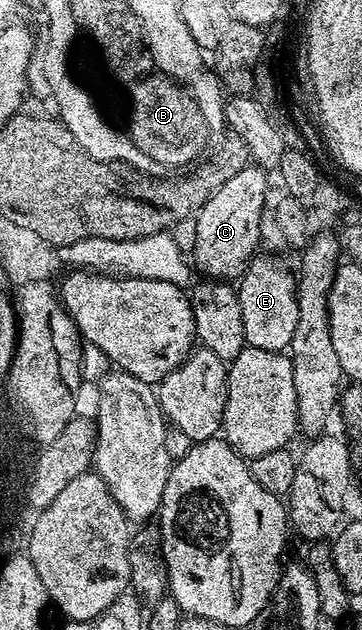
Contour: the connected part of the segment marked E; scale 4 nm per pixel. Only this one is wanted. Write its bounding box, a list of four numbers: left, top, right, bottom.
[236,259,298,353]

